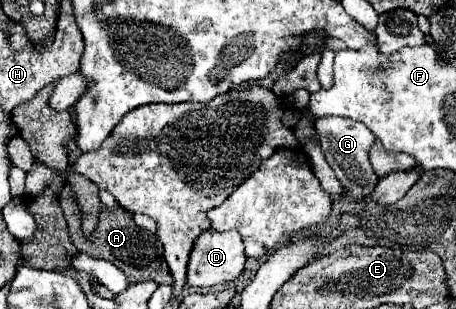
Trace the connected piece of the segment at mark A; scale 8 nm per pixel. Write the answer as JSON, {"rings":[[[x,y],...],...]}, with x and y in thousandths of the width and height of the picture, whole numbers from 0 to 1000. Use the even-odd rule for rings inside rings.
{"rings":[[[145,589],[132,621],[132,667],[136,667],[140,706],[149,718],[149,751],[154,751],[158,790],[171,803],[171,816],[184,816],[202,835],[228,835],[228,841],[246,848],[276,887],[285,926],[303,919],[303,913],[320,913],[320,906],[333,906],[342,919],[368,919],[368,926],[382,919],[382,906],[373,893],[373,867],[360,841],[360,803],[346,783],[342,757],[329,757],[329,751],[303,738],[294,725],[289,693],[281,693],[263,660],[246,680],[224,667],[224,686],[219,686],[219,706],[215,706],[215,725],[211,725],[211,744],[202,751],[202,764],[184,764],[184,751],[180,751],[180,693],[175,693],[171,647],[162,647],[162,634],[158,634],[154,589]]]}

